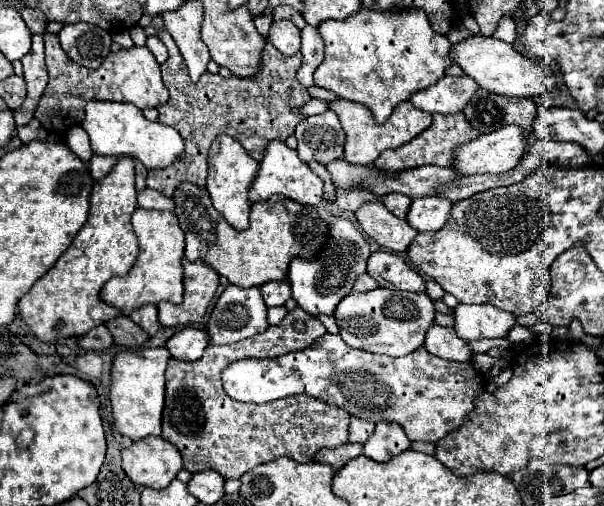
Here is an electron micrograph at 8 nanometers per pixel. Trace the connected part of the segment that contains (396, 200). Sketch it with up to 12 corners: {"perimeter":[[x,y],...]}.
{"perimeter":[[386,194],[382,204],[398,218],[410,208],[404,194]]}

